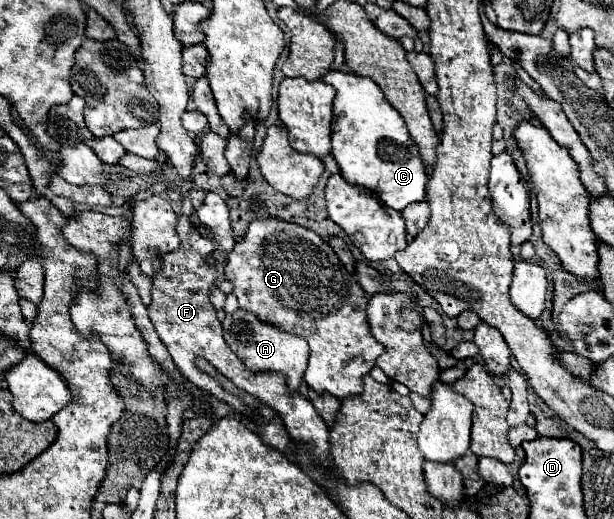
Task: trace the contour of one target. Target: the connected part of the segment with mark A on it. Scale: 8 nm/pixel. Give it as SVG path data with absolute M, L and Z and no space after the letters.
M236 309L232 315L226 315L222 321L224 327L224 339L230 345L230 349L234 353L238 353L242 357L242 361L246 363L246 367L250 367L250 371L278 371L284 373L288 377L288 387L290 391L296 391L302 377L304 377L304 369L308 365L308 343L294 335L294 333L286 333L278 327L272 327L264 321L260 321L254 313L246 311L246 309Z

